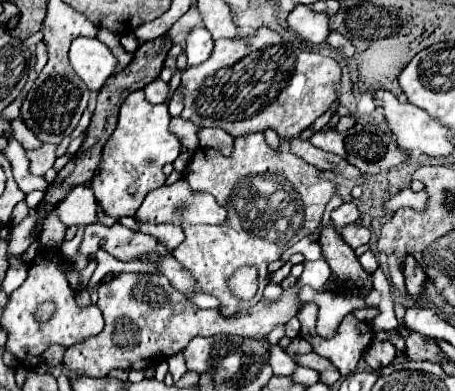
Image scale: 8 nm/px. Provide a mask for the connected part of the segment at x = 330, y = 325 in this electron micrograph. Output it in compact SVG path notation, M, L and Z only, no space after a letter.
M305 285L300 289L299 299L302 302L314 302L320 307L318 313L318 335L320 337L334 337L340 321L352 311L360 307L368 307L364 299L348 293L346 289L338 289L338 293L317 291Z

